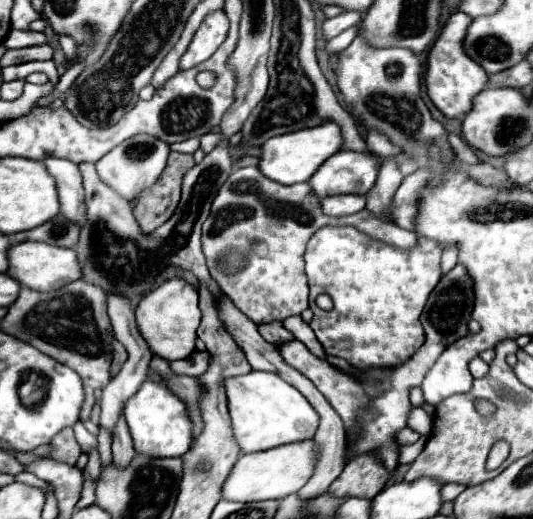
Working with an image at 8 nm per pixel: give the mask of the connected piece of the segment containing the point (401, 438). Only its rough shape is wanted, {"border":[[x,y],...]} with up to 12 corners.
{"border":[[404,427],[394,435],[398,445],[416,443],[420,435],[410,427]]}

